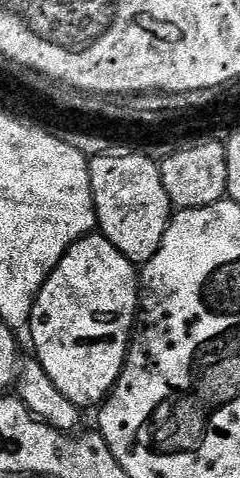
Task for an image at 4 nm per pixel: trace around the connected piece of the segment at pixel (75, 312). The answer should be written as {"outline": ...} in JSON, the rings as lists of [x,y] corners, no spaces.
{"outline":[[[103,234],[84,236],[74,242],[36,295],[27,327],[32,332],[34,358],[50,374],[50,382],[82,410],[103,405],[108,393],[115,388],[124,369],[124,359],[128,357],[139,303],[137,265],[127,260]]]}

